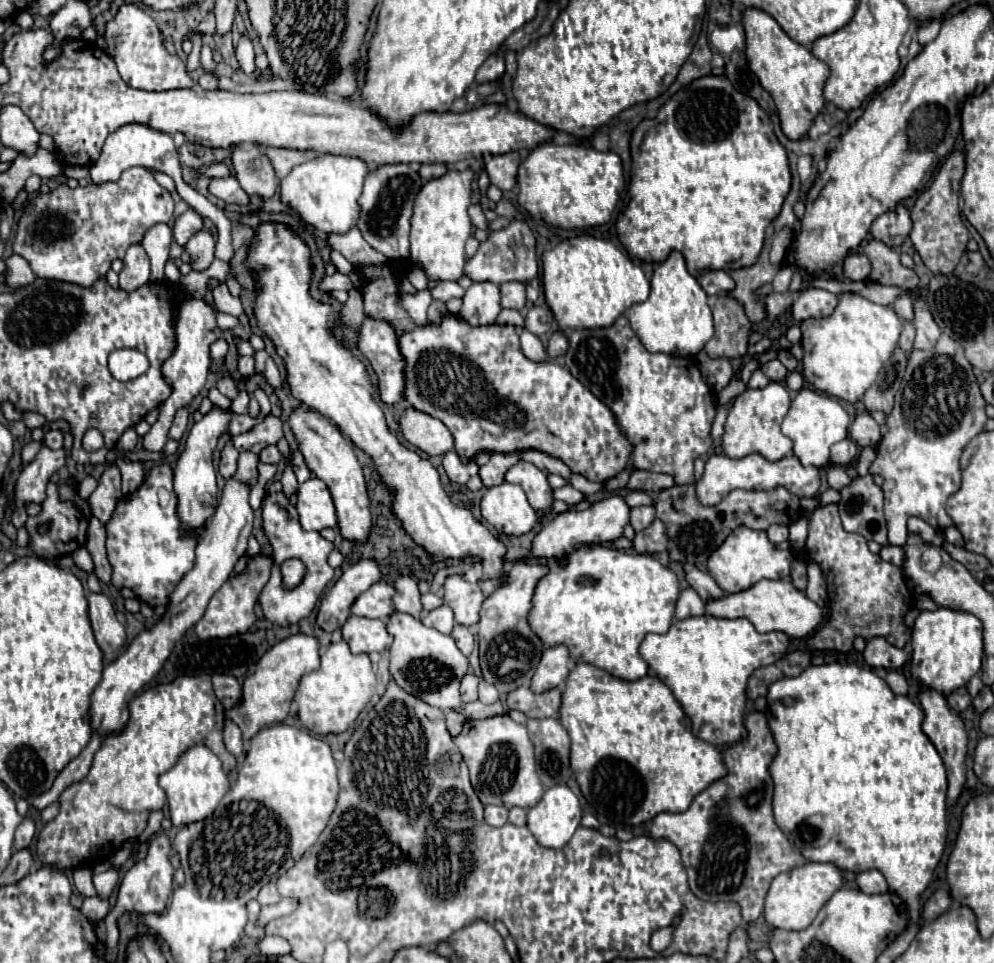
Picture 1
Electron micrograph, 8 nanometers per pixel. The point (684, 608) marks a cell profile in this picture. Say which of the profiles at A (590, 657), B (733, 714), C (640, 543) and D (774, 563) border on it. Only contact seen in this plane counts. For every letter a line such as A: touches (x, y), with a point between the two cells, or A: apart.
A: touches (675, 605)
B: touches (690, 616)
C: apart
D: apart

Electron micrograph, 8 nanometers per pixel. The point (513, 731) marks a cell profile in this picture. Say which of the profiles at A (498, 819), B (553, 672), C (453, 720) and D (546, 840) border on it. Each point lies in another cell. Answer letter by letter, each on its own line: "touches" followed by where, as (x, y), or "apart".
A: touches (496, 804)
B: apart
C: touches (461, 729)
D: touches (535, 803)

